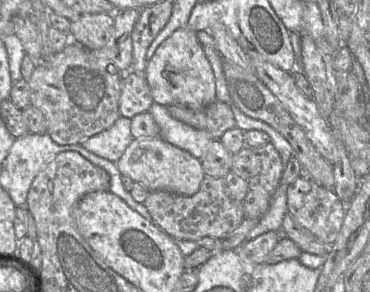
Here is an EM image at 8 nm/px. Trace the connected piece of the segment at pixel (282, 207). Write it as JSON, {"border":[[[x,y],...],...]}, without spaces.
{"border":[[[279,183],[271,196],[267,211],[259,218],[257,225],[248,233],[247,241],[269,231],[281,231],[283,218],[288,213],[287,187],[288,185]]]}

